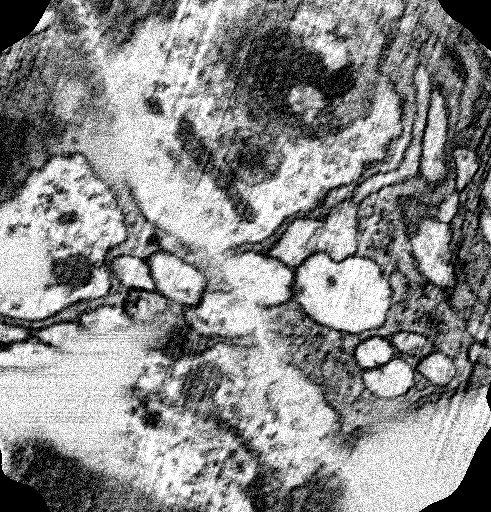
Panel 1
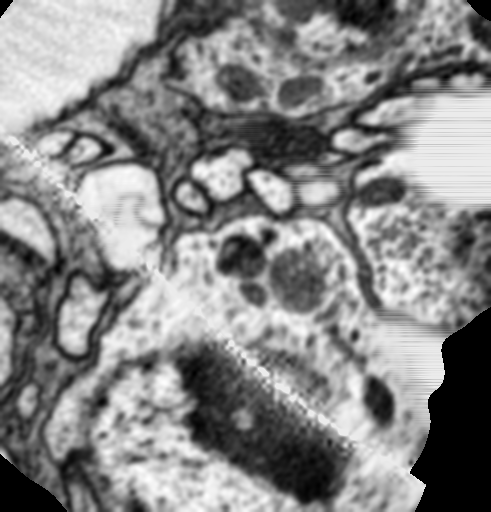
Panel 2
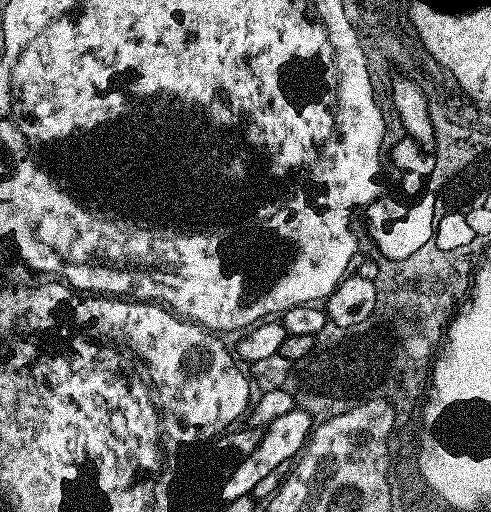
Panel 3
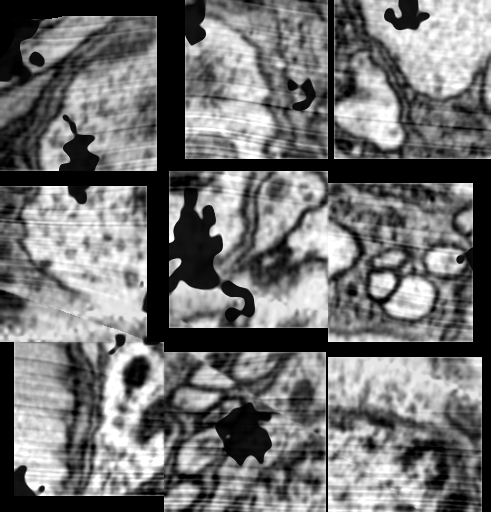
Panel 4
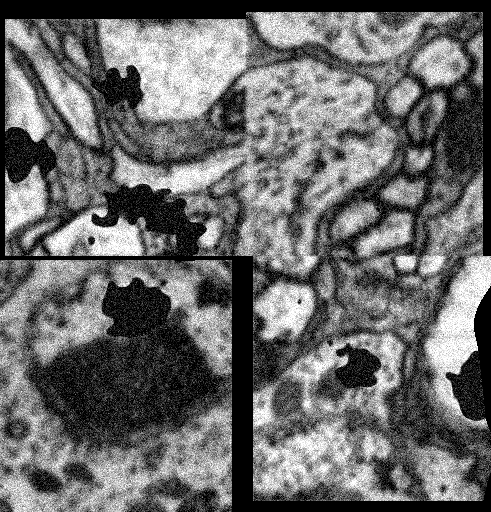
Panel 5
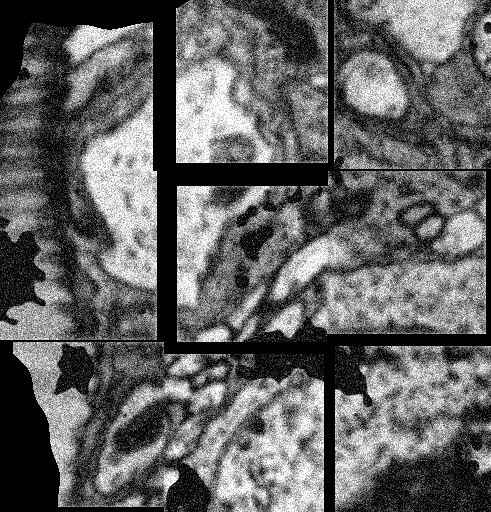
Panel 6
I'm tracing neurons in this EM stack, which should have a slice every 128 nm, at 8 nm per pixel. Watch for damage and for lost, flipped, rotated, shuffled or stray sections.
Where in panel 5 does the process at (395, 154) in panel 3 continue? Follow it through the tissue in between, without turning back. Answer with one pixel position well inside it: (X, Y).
(76, 106)

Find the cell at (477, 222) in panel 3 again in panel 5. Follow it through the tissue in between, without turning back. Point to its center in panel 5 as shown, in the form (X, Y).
(432, 260)

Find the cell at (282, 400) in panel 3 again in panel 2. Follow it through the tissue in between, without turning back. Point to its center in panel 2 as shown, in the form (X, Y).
(353, 139)

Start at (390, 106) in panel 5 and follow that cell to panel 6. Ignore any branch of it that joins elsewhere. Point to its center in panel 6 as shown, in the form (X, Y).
(191, 364)

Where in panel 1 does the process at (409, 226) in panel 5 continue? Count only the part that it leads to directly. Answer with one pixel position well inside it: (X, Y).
(33, 355)

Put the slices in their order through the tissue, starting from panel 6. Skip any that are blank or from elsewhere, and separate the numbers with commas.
6, 4, 1, 5, 2, 3

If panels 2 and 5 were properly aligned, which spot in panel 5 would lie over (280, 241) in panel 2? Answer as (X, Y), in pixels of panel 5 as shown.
(430, 17)

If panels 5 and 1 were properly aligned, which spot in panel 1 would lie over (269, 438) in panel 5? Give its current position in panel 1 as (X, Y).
(151, 424)

